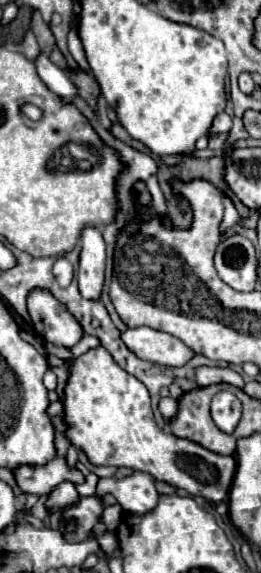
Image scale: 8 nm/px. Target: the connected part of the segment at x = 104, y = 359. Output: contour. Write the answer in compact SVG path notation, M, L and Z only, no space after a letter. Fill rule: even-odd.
M104 346L88 350L74 360L64 386L62 406L66 438L72 446L82 450L94 466L124 466L136 472L148 472L154 480L182 488L192 496L210 502L226 500L236 474L234 456L210 452L192 440L180 440L180 436L164 432L154 420L150 394L144 384L124 372L124 368L108 356Z

